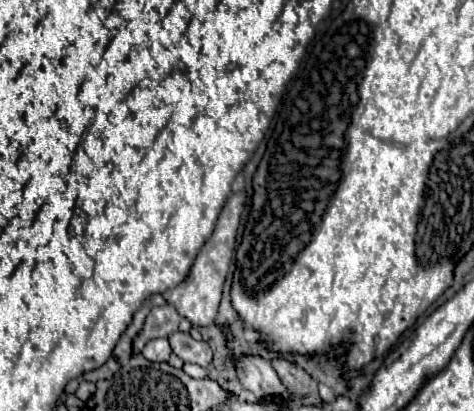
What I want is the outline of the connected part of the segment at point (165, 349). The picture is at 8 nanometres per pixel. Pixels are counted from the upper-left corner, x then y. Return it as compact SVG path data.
M157 338L145 344L145 348L141 350L141 354L149 360L149 362L167 362L171 356L171 346L165 338Z

